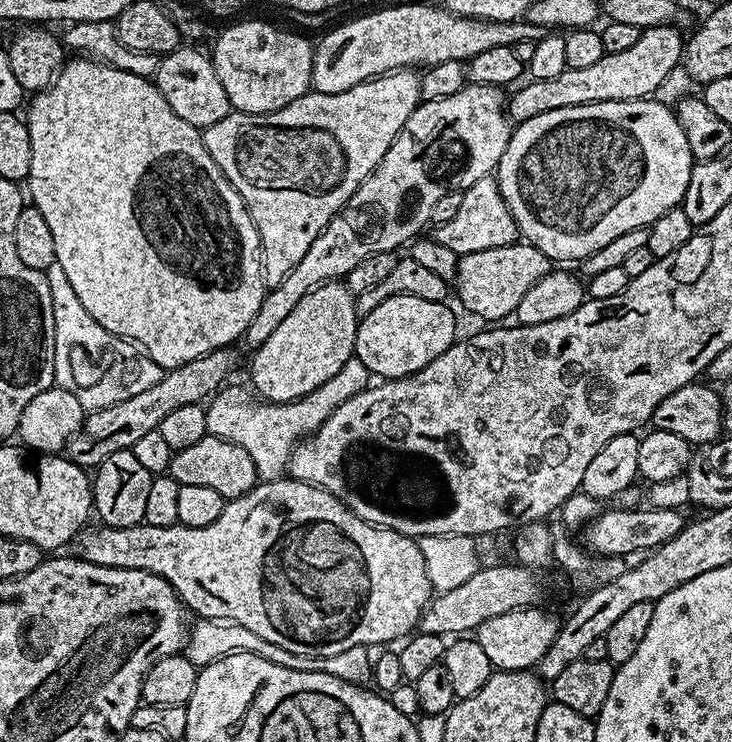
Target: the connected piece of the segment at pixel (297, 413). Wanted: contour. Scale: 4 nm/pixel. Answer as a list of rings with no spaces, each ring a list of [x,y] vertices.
[[[353,355],[333,378],[290,403],[265,402],[258,399],[249,387],[229,383],[223,385],[205,407],[207,430],[211,436],[242,446],[250,454],[261,483],[281,480],[287,473],[292,451],[300,440],[315,433],[338,405],[348,401],[354,394],[364,392],[371,382],[369,368]]]

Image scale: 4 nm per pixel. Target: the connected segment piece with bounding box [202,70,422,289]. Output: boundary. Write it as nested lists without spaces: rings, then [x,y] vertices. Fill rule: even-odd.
[[[412,70],[392,71],[338,94],[309,90],[277,112],[254,114],[232,110],[222,122],[203,129],[210,158],[214,158],[224,177],[244,199],[258,230],[260,254],[264,257],[264,282],[269,289],[277,288],[286,274],[302,262],[306,250],[314,246],[314,238],[324,233],[325,226],[348,203],[378,162],[382,162],[402,126],[406,126],[406,118],[410,118],[421,100],[420,76]]]

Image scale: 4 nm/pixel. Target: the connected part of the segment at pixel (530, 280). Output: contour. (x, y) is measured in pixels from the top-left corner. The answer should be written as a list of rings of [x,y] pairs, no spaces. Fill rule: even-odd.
[[[517,242],[506,246],[494,246],[494,250],[478,250],[474,254],[466,254],[457,259],[454,292],[455,295],[456,292],[460,295],[465,310],[488,320],[484,322],[504,322],[507,321],[504,320],[507,316],[509,319],[515,313],[518,302],[522,302],[526,290],[530,290],[530,286],[534,286],[534,282],[538,282],[549,270],[550,261],[548,256],[542,254],[542,250],[538,250],[530,243]]]

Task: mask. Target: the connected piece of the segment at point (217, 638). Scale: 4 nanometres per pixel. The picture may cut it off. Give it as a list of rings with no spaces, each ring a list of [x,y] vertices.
[[[205,620],[195,621],[197,624],[190,628],[190,635],[182,649],[188,661],[204,660],[206,663],[214,662],[232,652],[249,652],[258,654],[258,658],[266,658],[266,662],[274,662],[274,666],[286,666],[286,670],[306,670],[310,674],[330,674],[330,678],[338,678],[342,682],[350,682],[361,686],[373,683],[372,668],[374,656],[365,646],[350,646],[350,650],[342,650],[342,654],[329,656],[303,656],[290,654],[290,650],[282,650],[282,646],[274,646],[274,642],[266,642],[266,638],[258,638],[254,630],[246,630],[246,626],[233,624],[231,620]]]

